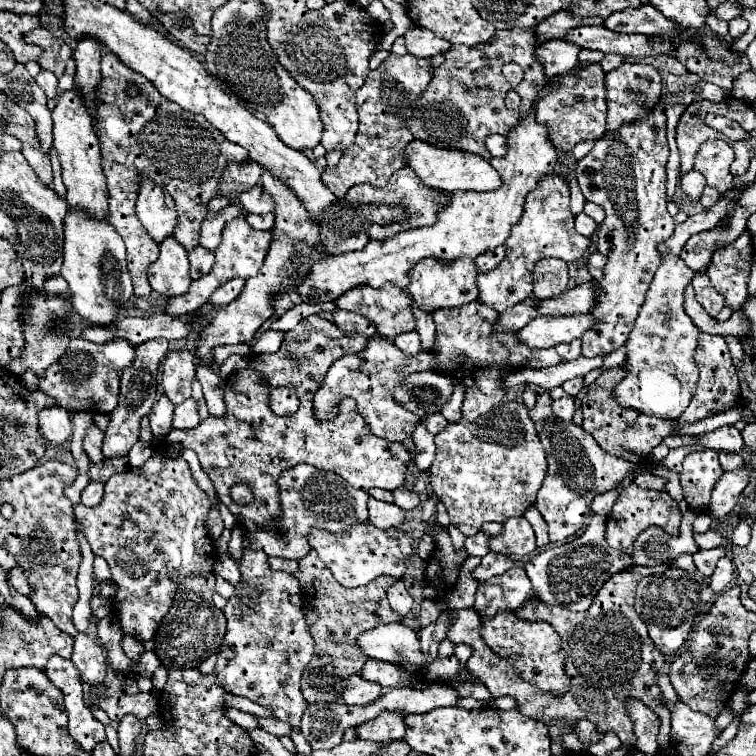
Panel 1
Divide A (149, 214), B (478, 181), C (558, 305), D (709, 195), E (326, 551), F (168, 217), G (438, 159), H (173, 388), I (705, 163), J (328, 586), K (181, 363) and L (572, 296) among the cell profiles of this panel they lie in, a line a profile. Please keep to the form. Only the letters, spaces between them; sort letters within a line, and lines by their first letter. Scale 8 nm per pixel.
A F
B G
C L
D
E
H K
I
J

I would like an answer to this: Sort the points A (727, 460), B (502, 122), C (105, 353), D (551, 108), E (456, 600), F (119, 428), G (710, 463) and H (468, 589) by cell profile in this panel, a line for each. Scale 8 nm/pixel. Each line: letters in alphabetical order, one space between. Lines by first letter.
A
B
C
D
E H
F
G

